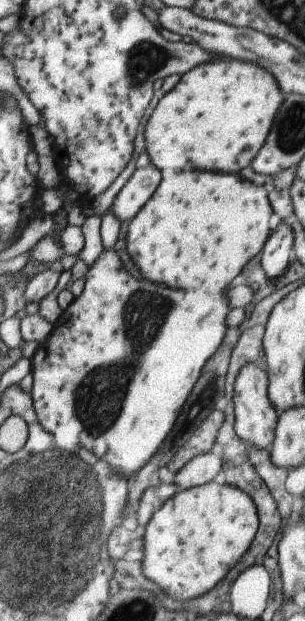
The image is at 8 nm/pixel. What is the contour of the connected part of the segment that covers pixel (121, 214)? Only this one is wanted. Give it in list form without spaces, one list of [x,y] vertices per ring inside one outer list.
[[[149,163],[143,168],[138,168],[116,196],[112,207],[115,209],[115,214],[122,221],[131,222],[152,199],[160,183],[162,173],[154,164]]]

